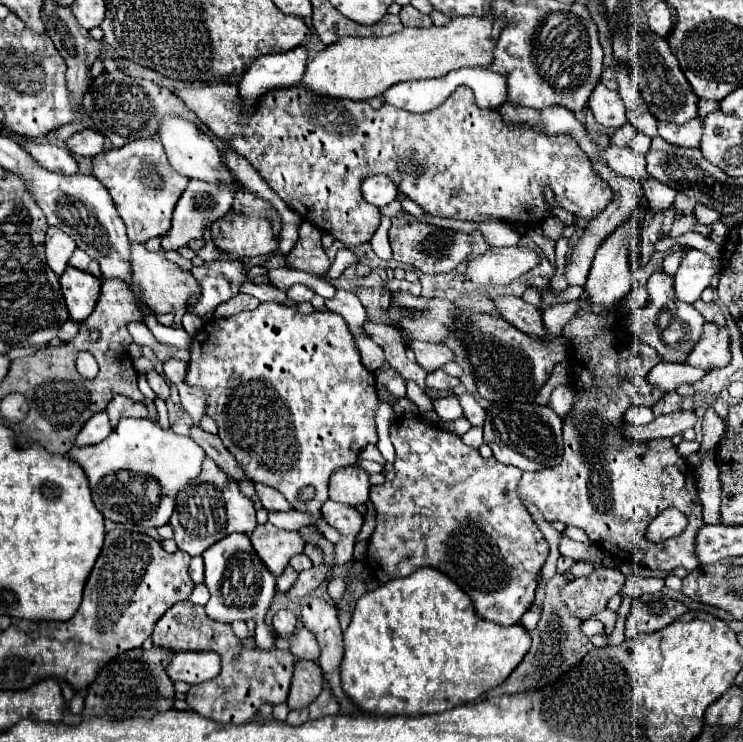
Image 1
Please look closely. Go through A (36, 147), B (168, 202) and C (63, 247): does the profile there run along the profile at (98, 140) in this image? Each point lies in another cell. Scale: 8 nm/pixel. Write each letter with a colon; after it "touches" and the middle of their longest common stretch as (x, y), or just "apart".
A: touches (73, 154)
B: touches (100, 153)
C: apart

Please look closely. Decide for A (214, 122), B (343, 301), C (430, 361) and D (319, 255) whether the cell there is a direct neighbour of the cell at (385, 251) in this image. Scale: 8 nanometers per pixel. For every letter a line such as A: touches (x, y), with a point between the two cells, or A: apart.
A: touches (376, 229)
B: apart
C: apart
D: apart

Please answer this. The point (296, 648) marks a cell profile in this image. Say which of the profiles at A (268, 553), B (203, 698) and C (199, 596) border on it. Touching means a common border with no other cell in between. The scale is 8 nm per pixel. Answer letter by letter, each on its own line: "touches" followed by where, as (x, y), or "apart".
A: apart
B: touches (293, 654)
C: apart

